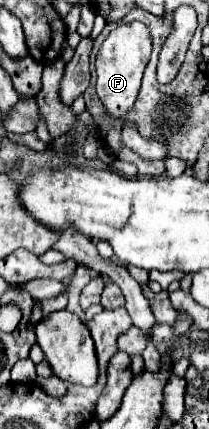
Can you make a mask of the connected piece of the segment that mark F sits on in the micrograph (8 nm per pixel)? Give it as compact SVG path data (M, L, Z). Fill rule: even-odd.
M129 22L117 26L107 40L101 44L96 56L96 92L99 100L105 106L105 112L111 118L125 118L125 114L133 108L135 98L139 94L141 86L141 76L147 66L147 60L150 59L152 52L151 34L149 28L141 22ZM121 112L121 114L115 114Z

